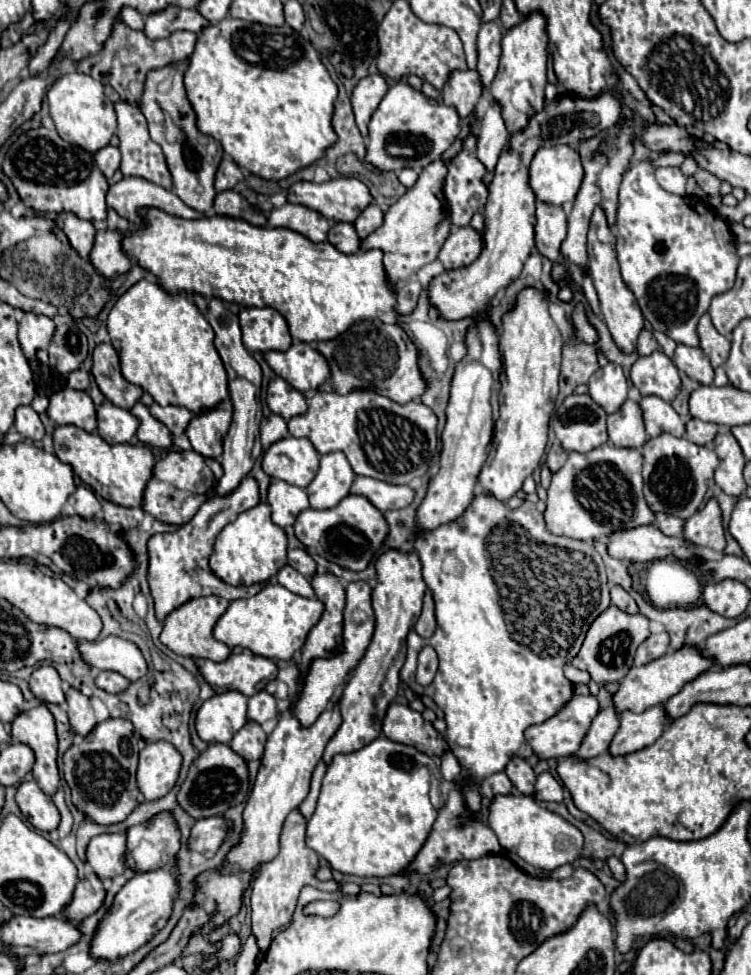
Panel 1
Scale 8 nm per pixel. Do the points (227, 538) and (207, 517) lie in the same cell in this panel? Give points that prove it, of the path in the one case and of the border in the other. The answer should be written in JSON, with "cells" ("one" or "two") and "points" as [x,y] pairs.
{"cells":"two","points":[[252,507],[252,509],[240,513],[236,520],[228,523],[216,537],[212,554],[209,558],[209,566],[219,577]]}

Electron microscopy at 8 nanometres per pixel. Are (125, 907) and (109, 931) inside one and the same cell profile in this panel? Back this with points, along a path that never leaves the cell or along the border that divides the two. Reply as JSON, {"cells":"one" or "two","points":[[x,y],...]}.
{"cells":"one","points":[[115,920]]}

